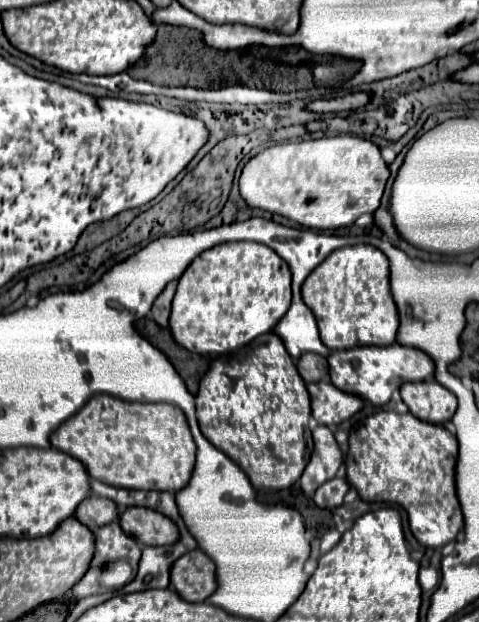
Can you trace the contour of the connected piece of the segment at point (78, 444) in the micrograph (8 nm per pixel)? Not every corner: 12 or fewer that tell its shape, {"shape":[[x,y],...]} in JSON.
{"shape":[[97,394],[51,446],[117,488],[179,492],[195,442],[173,404]]}

